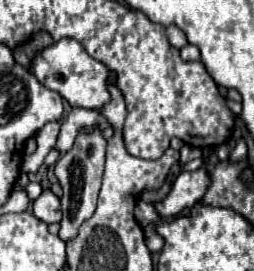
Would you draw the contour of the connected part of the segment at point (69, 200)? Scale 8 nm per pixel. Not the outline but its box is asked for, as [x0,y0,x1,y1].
[56,125,106,241]

